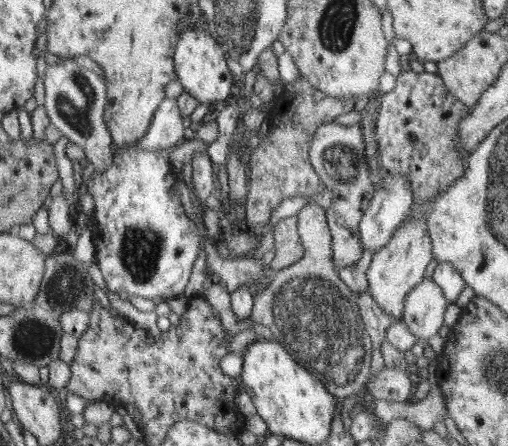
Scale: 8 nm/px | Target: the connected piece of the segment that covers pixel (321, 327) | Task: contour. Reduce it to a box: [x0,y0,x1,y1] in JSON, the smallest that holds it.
[249,203,372,400]

